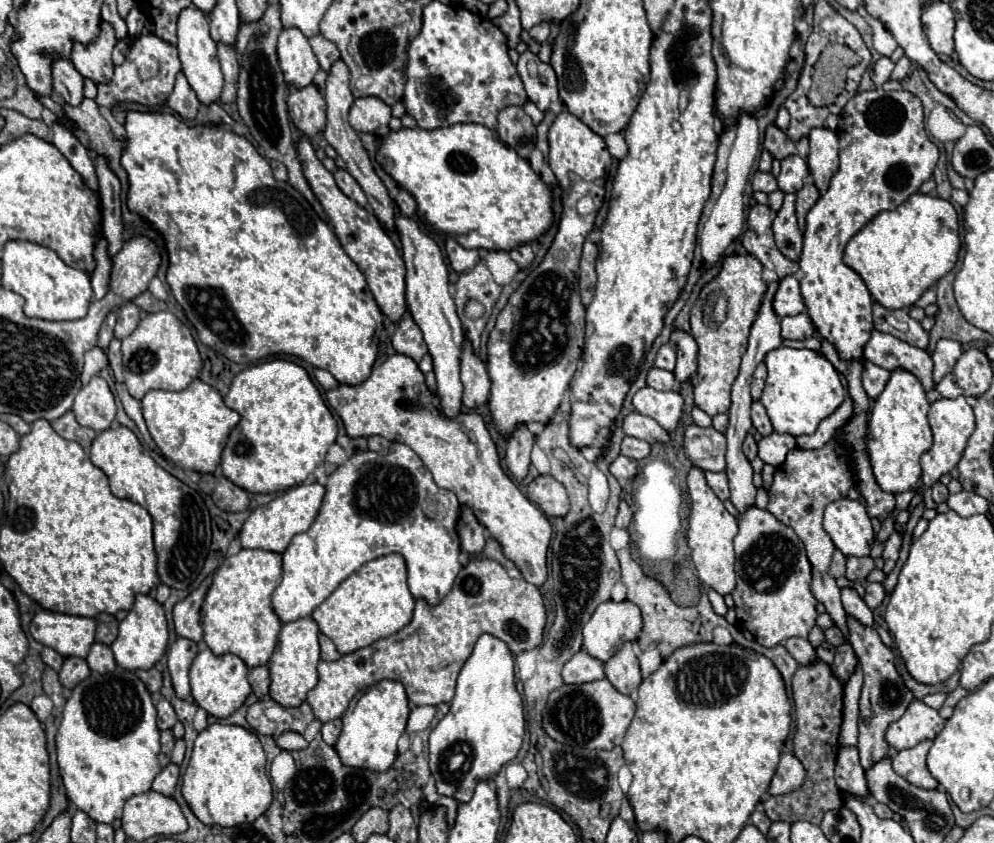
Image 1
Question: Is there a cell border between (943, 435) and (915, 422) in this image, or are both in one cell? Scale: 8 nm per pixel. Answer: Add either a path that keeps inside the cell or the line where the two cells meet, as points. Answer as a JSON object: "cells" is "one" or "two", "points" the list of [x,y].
{"cells":"two","points":[[917,488],[922,477],[920,458],[933,445],[933,433],[927,418],[931,401]]}

